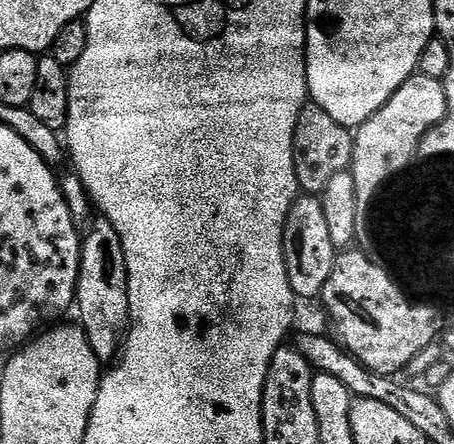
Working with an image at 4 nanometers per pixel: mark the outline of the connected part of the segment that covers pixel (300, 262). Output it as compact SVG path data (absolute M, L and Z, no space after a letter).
M318 196L296 197L289 211L289 219L285 223L283 246L285 263L289 271L289 283L293 287L296 298L318 298L322 294L325 283L329 283L329 275L333 275L337 256L333 238L329 235L329 223L325 219L325 207Z

